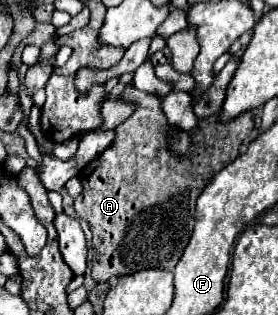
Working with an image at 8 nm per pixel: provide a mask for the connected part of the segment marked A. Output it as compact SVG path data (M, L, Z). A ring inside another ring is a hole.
M131 82L125 86L119 100L131 104L135 102L135 112L115 128L113 144L103 154L99 154L89 168L85 166L85 174L83 170L79 172L83 192L75 200L75 212L89 222L93 232L91 246L95 252L95 260L91 266L91 276L95 282L107 282L113 276L131 274L145 268L173 270L193 232L197 196L205 190L205 186L219 170L223 170L229 162L233 162L239 156L241 142L255 128L253 112L243 112L227 122L221 122L219 118L199 120L199 130L193 132L195 150L191 156L187 156L187 160L179 160L173 156L173 152L167 146L167 134L171 128L161 110L161 98L137 90L135 84Z

